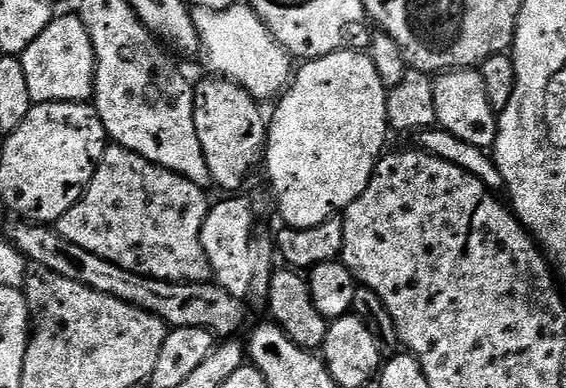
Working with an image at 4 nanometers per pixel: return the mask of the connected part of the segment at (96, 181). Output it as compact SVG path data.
M112 144L105 149L104 155L97 162L94 176L85 186L83 196L60 218L58 229L63 238L70 240L70 244L78 244L78 248L86 248L86 252L94 252L130 272L141 274L147 278L162 278L165 282L187 282L195 279L195 274L199 272L200 266L202 270L202 263L204 262L204 253L200 247L200 233L210 209L210 201L208 202L206 195L208 195L206 190L199 187L198 184L191 183L190 180L168 171L164 167L156 166L132 151L124 150L123 147Z

